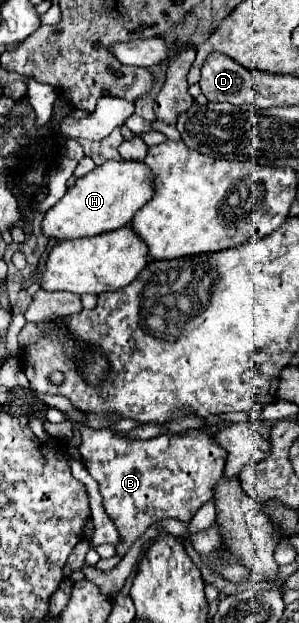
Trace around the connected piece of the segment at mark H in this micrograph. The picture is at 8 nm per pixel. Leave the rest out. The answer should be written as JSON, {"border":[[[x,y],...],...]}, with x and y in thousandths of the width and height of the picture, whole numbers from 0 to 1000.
{"border":[[[361,257],[334,270],[254,289],[241,302],[154,340],[140,353],[140,376],[187,385],[247,385],[288,379],[328,379],[361,369],[388,369],[435,360],[441,343],[488,327],[515,311],[515,289],[502,289],[502,270],[475,260]]]}

